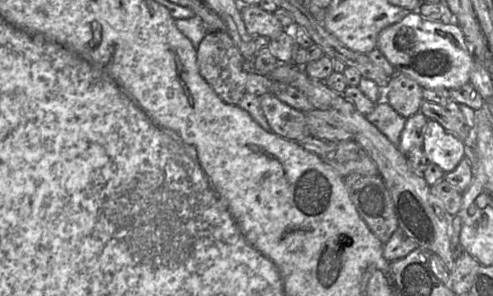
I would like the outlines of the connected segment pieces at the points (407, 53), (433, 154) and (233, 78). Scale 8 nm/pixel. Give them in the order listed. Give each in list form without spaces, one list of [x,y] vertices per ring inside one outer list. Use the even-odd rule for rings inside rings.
[[[418,11],[408,12],[399,22],[384,28],[378,36],[377,48],[383,53],[396,73],[403,73],[415,80],[422,88],[455,89],[469,82],[470,72],[474,64],[466,39],[457,24],[444,24],[423,18]]]
[[[432,119],[426,124],[422,148],[428,162],[438,165],[445,173],[453,171],[465,156],[464,142]]]
[[[209,31],[197,48],[199,73],[219,98],[227,104],[238,105],[246,91],[247,77],[254,71],[226,31]]]

